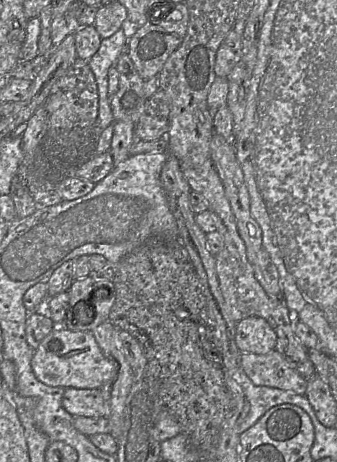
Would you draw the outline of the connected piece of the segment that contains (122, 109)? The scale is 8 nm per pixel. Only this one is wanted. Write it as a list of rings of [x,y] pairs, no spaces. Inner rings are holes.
[[[128,52],[119,56],[116,67],[119,72],[119,89],[110,98],[114,120],[137,124],[144,114],[147,102],[144,95],[145,80],[136,71]]]

